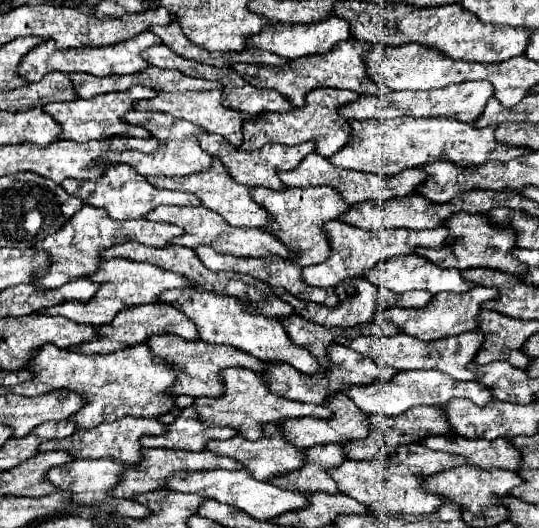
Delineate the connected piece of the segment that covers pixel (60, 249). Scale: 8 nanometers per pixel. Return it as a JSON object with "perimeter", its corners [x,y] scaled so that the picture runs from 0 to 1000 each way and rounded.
{"perimeter":[[[152,392],[137,411],[108,434],[108,441],[96,441],[74,460],[74,472],[85,472],[96,491],[96,506],[85,517],[85,525],[63,532],[78,547],[104,547],[111,540],[122,540],[126,532],[137,532],[145,525],[163,525],[178,517],[189,502],[189,479],[212,464],[223,464],[226,456],[256,456],[267,464],[282,468],[315,468],[319,453],[338,445],[341,438],[330,426],[301,422],[301,419],[278,419],[278,415],[230,415],[230,419],[212,419],[200,411],[193,396],[182,392]]]}

